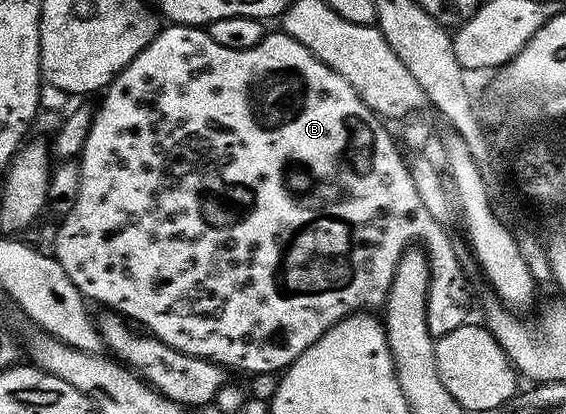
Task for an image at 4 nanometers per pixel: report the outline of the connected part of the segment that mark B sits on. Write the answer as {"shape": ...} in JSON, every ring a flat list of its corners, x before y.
{"shape":[[168,23,166,26,160,27,153,42,149,42,149,46,145,46,145,50,141,50,141,54,137,54,137,58,133,58,133,62,129,62,129,66,121,69,110,84,102,89,102,96,103,101,100,102,99,108,97,104,91,117,89,134,83,143,83,151,77,157,81,170,81,190,77,194,77,206,73,206,73,210,69,210,69,214,62,217,60,224,63,225,55,232,55,249,53,249,55,260,61,264,61,268,65,270,70,281,88,301,96,300,97,303,103,304,99,306,119,313,120,316,136,325,138,325,137,323,144,324,147,327,144,329,150,335,173,346,173,350,184,352,186,356,213,360,217,364,222,364,224,369,236,368,239,372,247,372,246,374,279,374,297,358,301,358,301,354,305,354,305,350,309,350,309,346,313,346,313,342,317,342,317,338,321,338,321,334,325,334,325,330,329,330,337,321,344,320,346,316,354,316,356,312,362,312,364,309,375,310,375,307,378,309,387,298,387,289,400,256,407,247,418,242,425,249,428,262,431,264,431,281,428,288,428,328,432,335,438,338,449,334,449,330,457,330,457,326,468,323,467,307,471,304,471,296,467,293,467,276,463,273,465,264,454,252,456,241,447,237,447,228,431,218,428,211,425,210,417,189,415,189,411,169,405,160,403,162,404,153,401,151,396,137,383,129,384,121,376,116,369,106,365,106,365,102,357,94,357,90,353,90,353,86,349,86,349,82,345,82,345,78,341,78,341,74,337,74,329,66,325,66,325,62,318,60,308,48,301,46,301,42,297,42,286,32,271,30,251,49,230,49,215,42,209,32,202,27]]}

